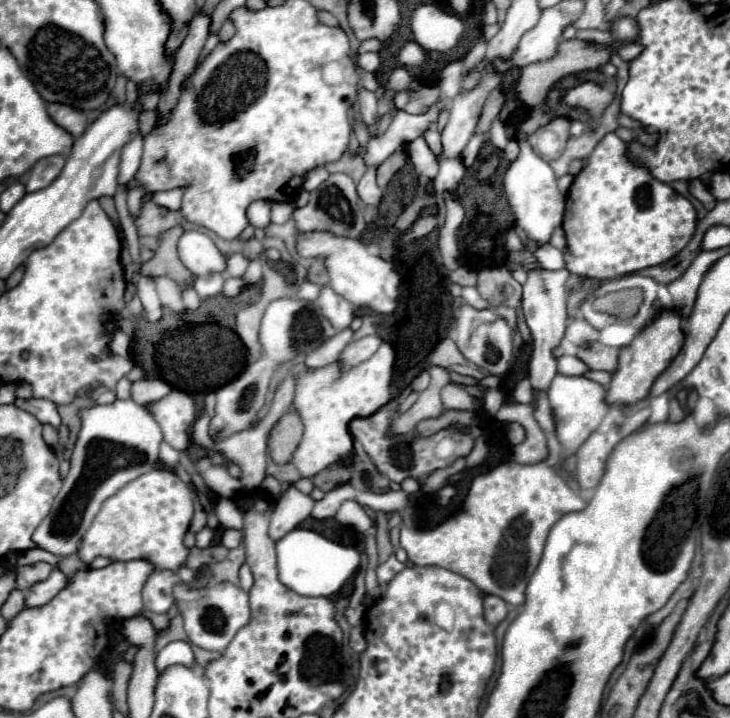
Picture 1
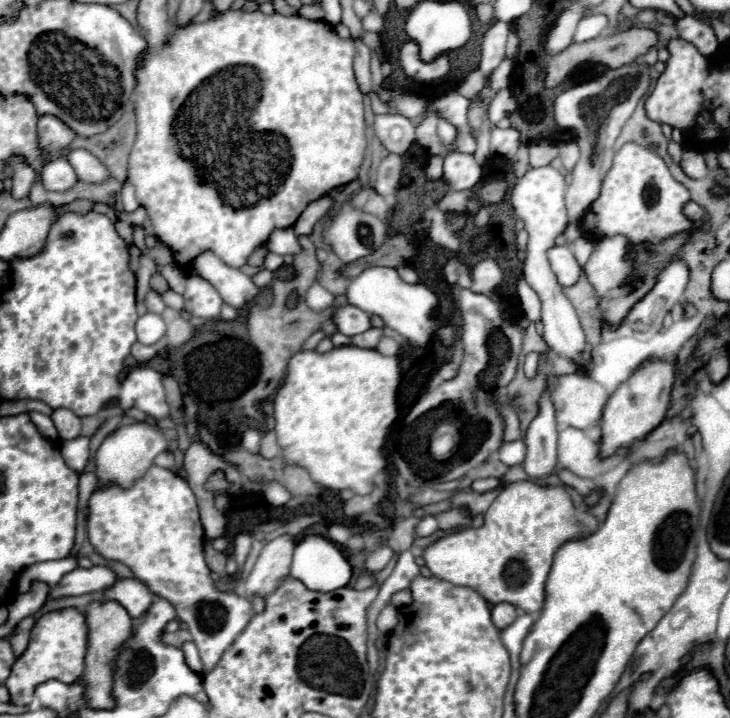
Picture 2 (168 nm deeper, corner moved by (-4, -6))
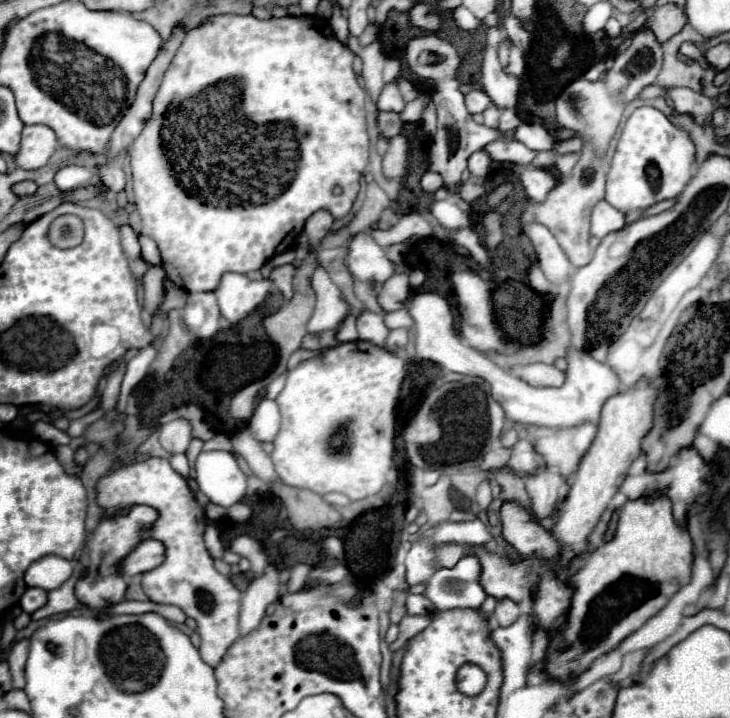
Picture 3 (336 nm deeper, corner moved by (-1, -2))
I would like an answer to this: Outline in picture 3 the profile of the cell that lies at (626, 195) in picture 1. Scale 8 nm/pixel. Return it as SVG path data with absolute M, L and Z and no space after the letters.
M651 106L637 108L625 122L607 174L605 200L627 214L627 222L639 220L641 212L661 200L677 198L697 170L695 142L689 132L677 128L663 112Z

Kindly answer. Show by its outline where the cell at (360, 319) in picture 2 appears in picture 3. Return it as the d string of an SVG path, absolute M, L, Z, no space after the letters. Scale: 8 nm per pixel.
M363 312L357 318L357 332L359 332L359 338L365 340L365 342L371 342L371 344L377 344L377 346L385 346L389 328L385 326L381 314Z

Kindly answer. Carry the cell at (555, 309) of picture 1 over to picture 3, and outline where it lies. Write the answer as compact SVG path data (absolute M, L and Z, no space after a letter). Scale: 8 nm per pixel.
M541 466L533 476L525 476L525 486L531 498L529 512L535 520L543 520L553 514L559 502L559 484L561 476L549 472L545 466Z

